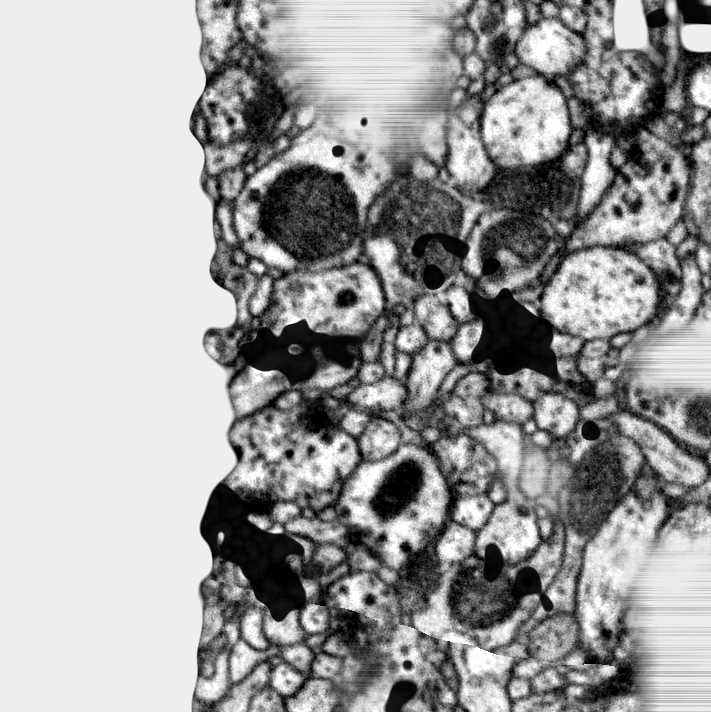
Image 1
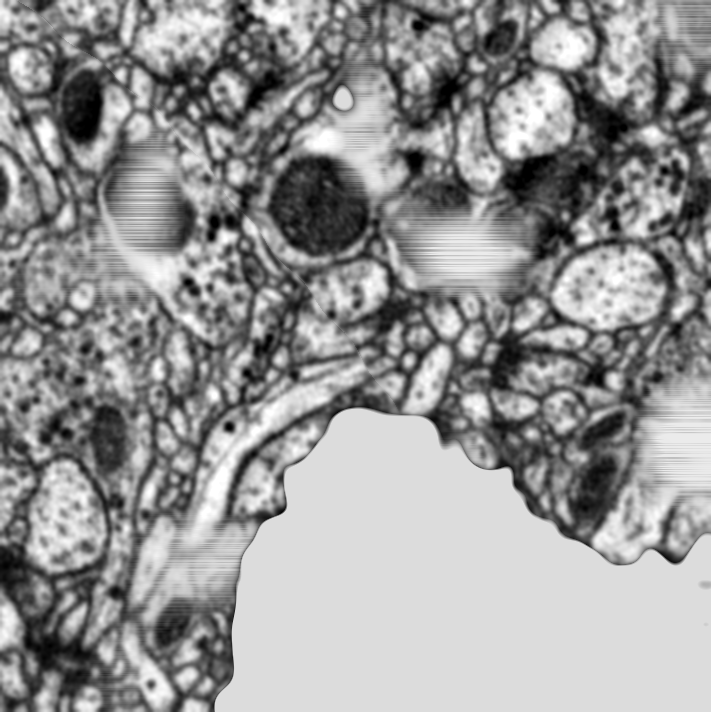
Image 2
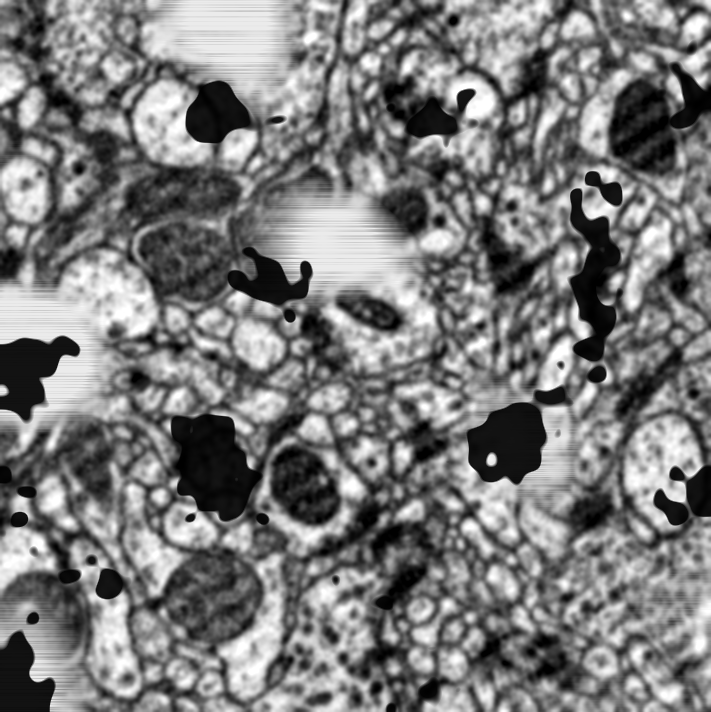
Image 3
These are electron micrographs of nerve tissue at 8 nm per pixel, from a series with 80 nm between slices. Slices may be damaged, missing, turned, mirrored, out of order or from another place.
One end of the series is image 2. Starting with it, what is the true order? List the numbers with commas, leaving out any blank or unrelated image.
2, 1, 3

